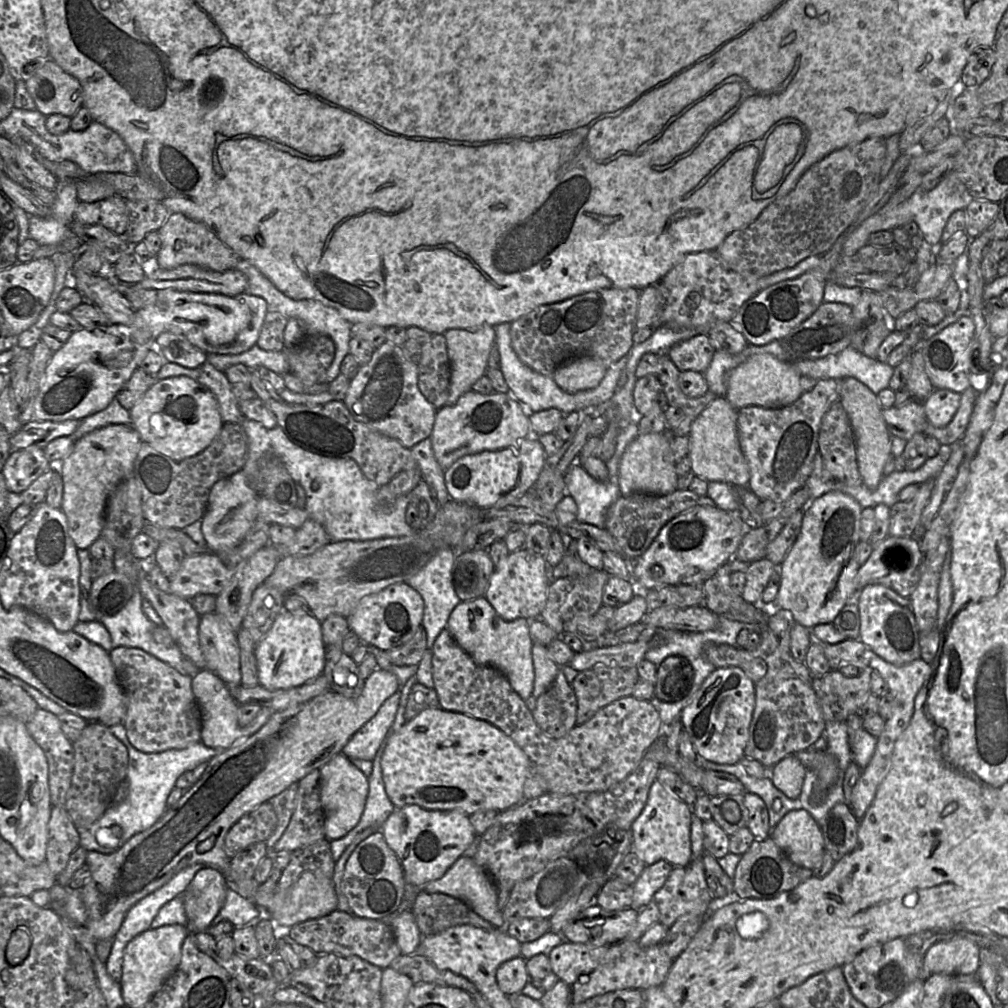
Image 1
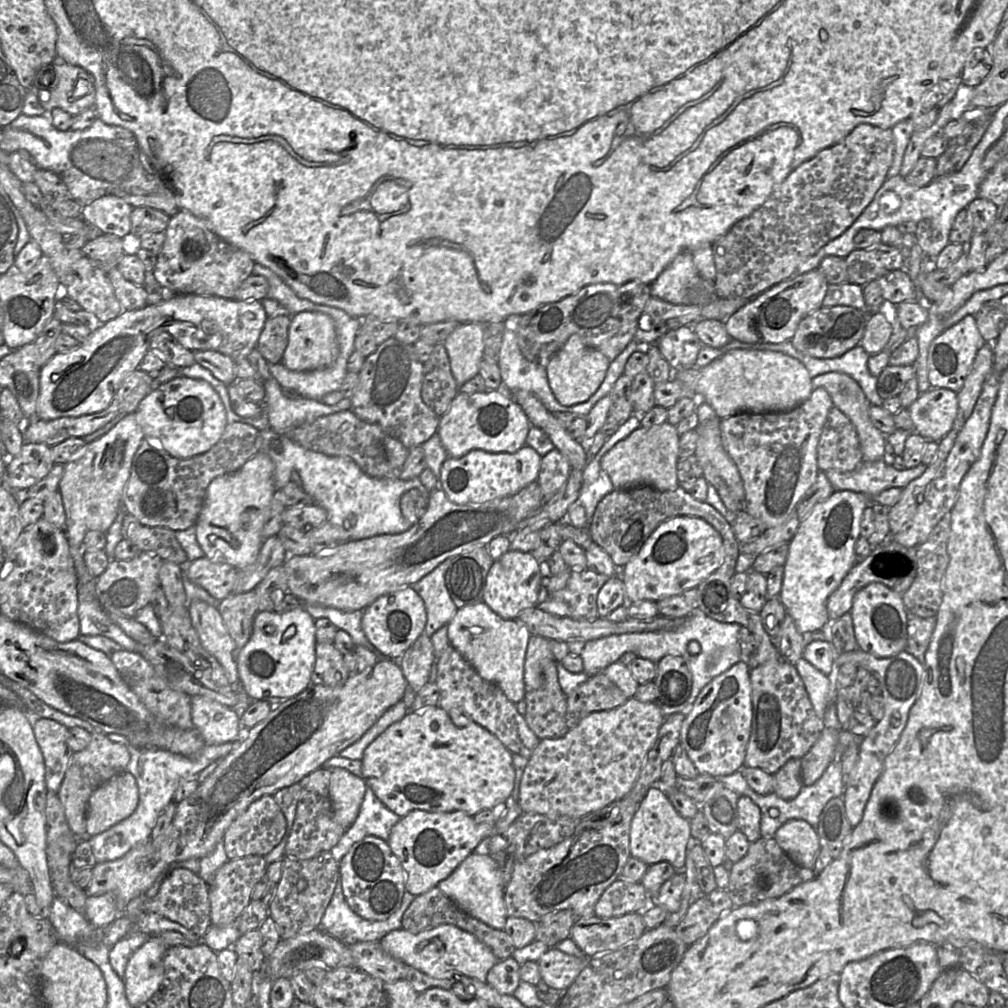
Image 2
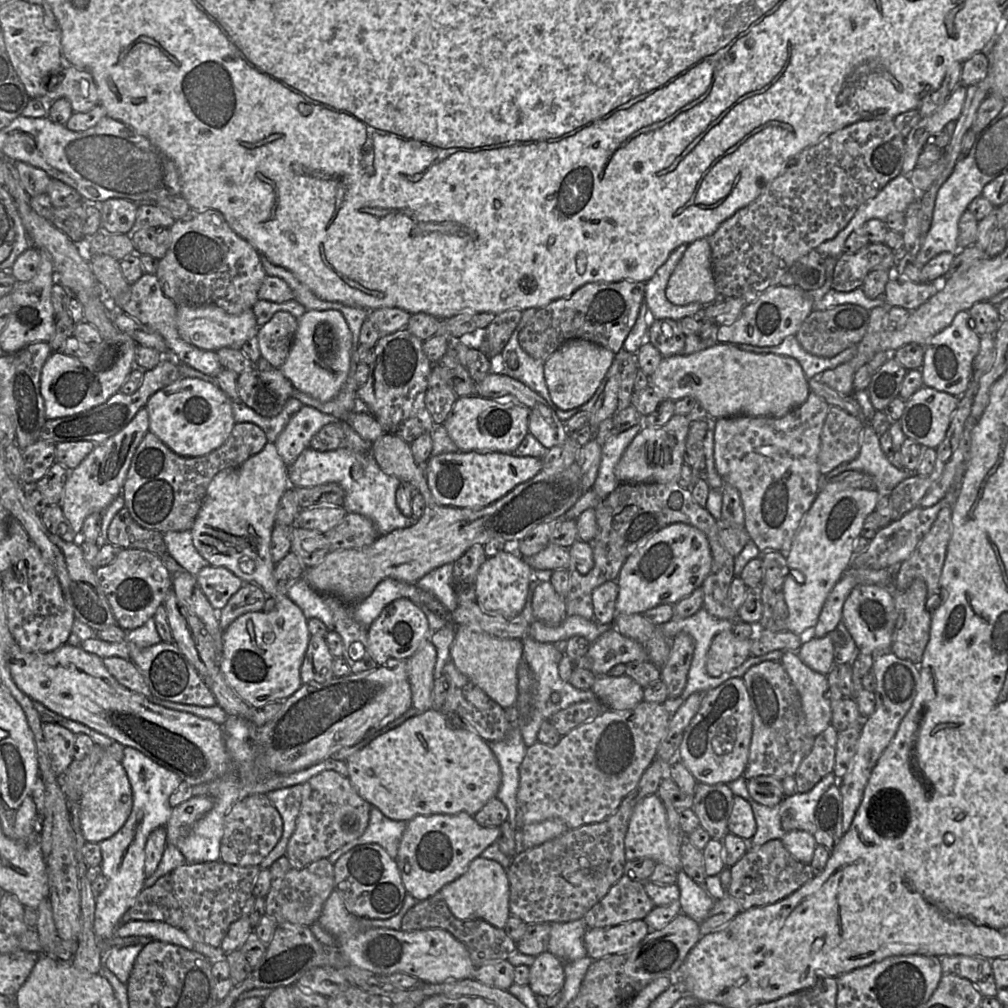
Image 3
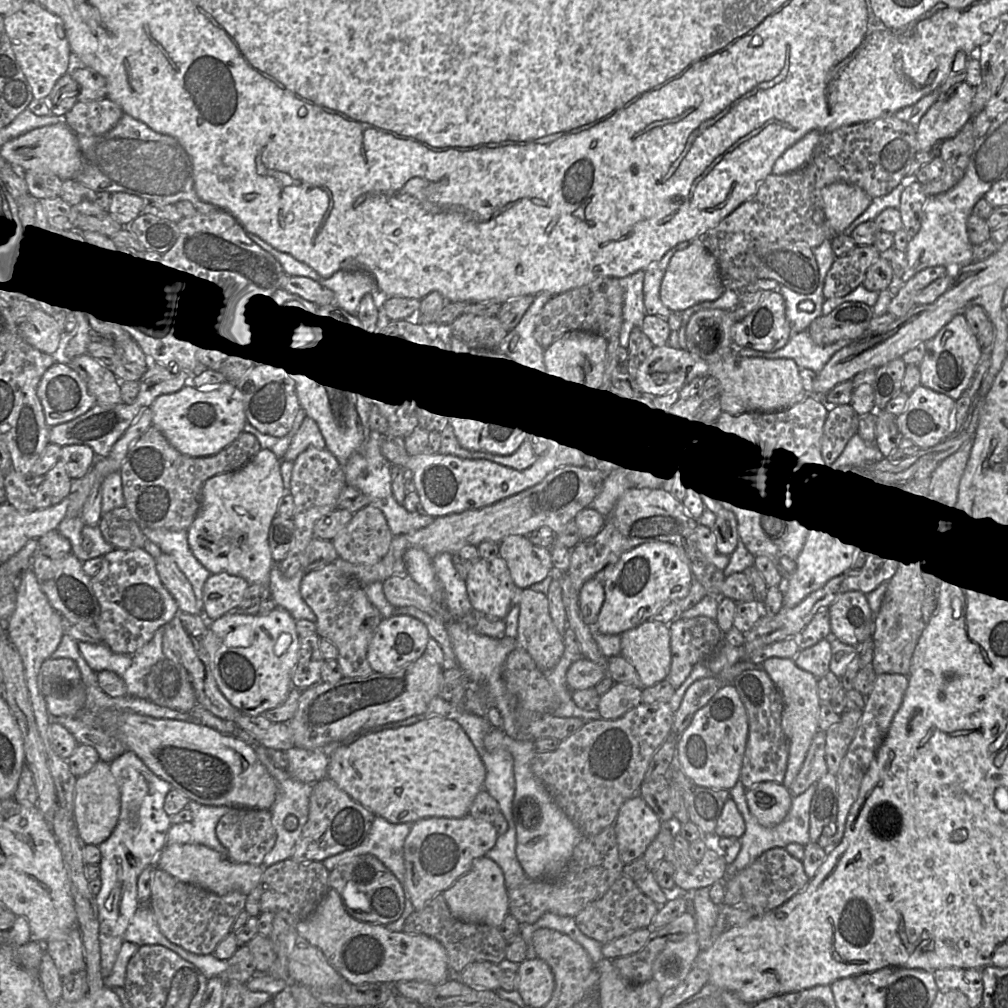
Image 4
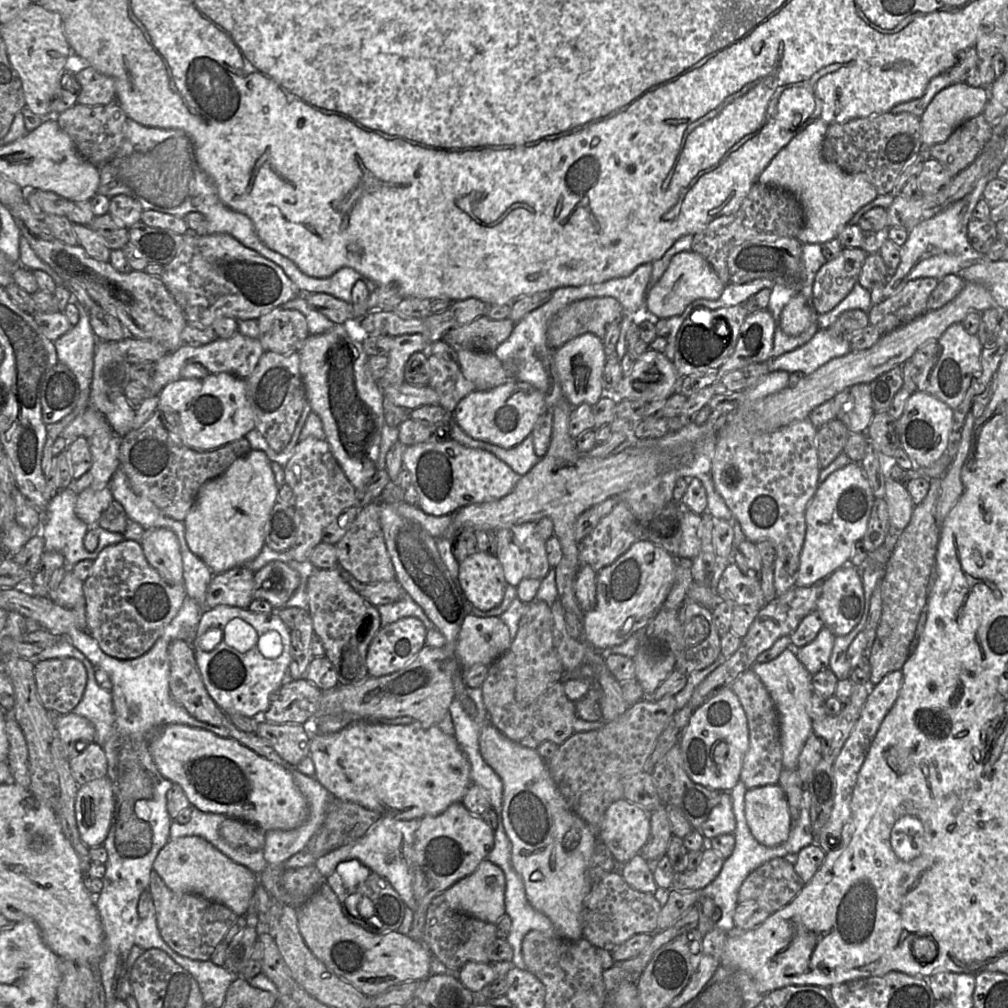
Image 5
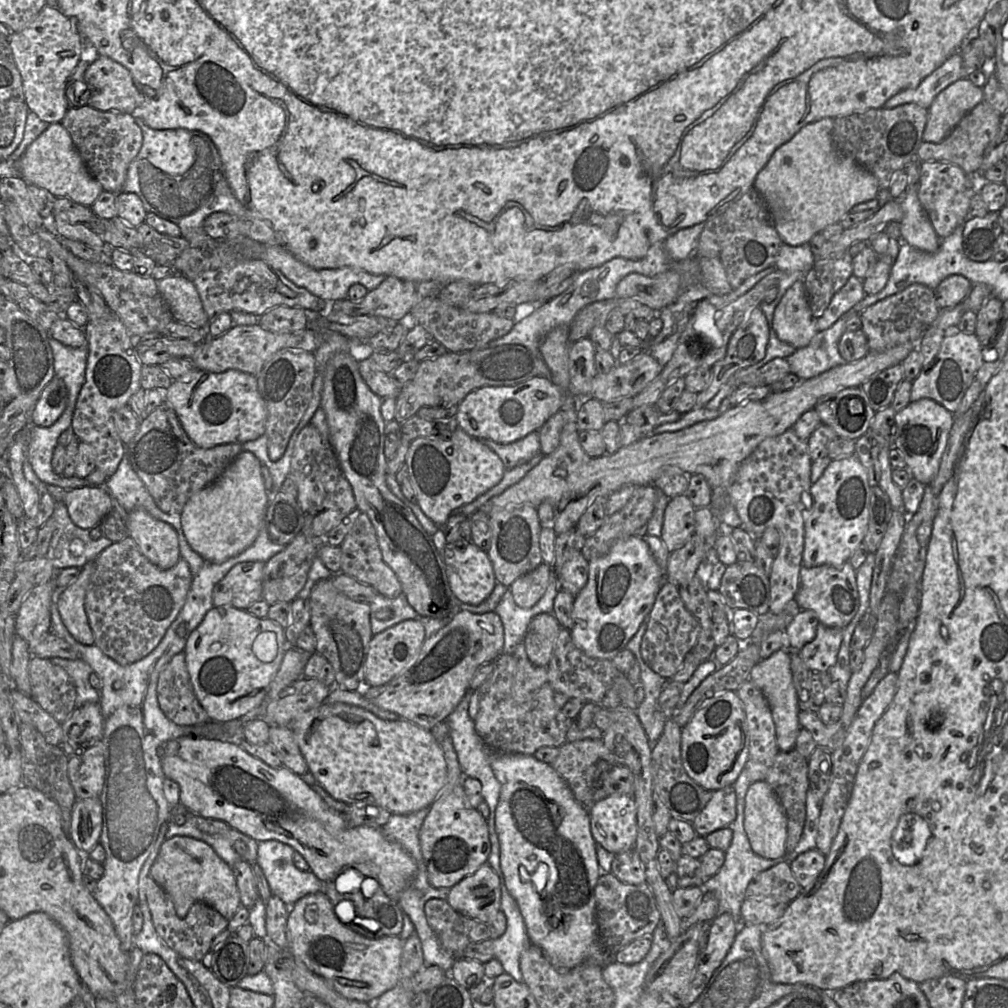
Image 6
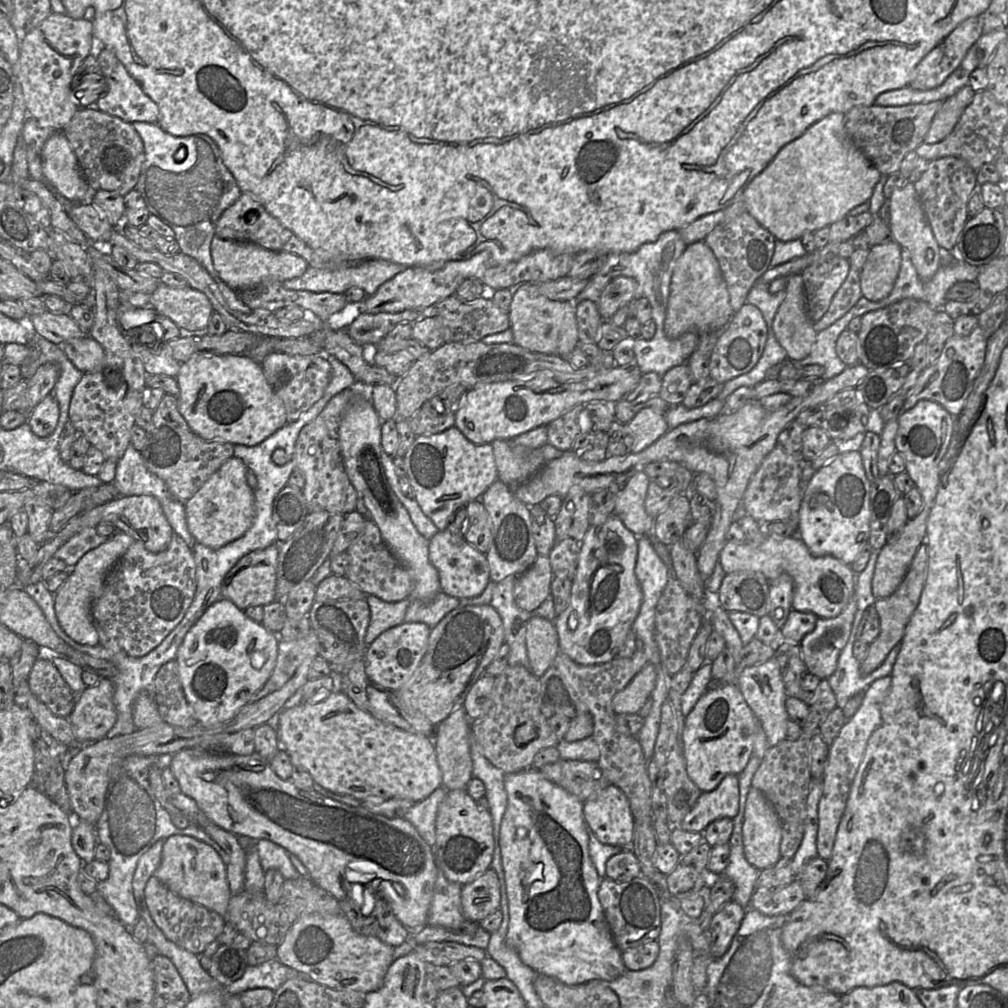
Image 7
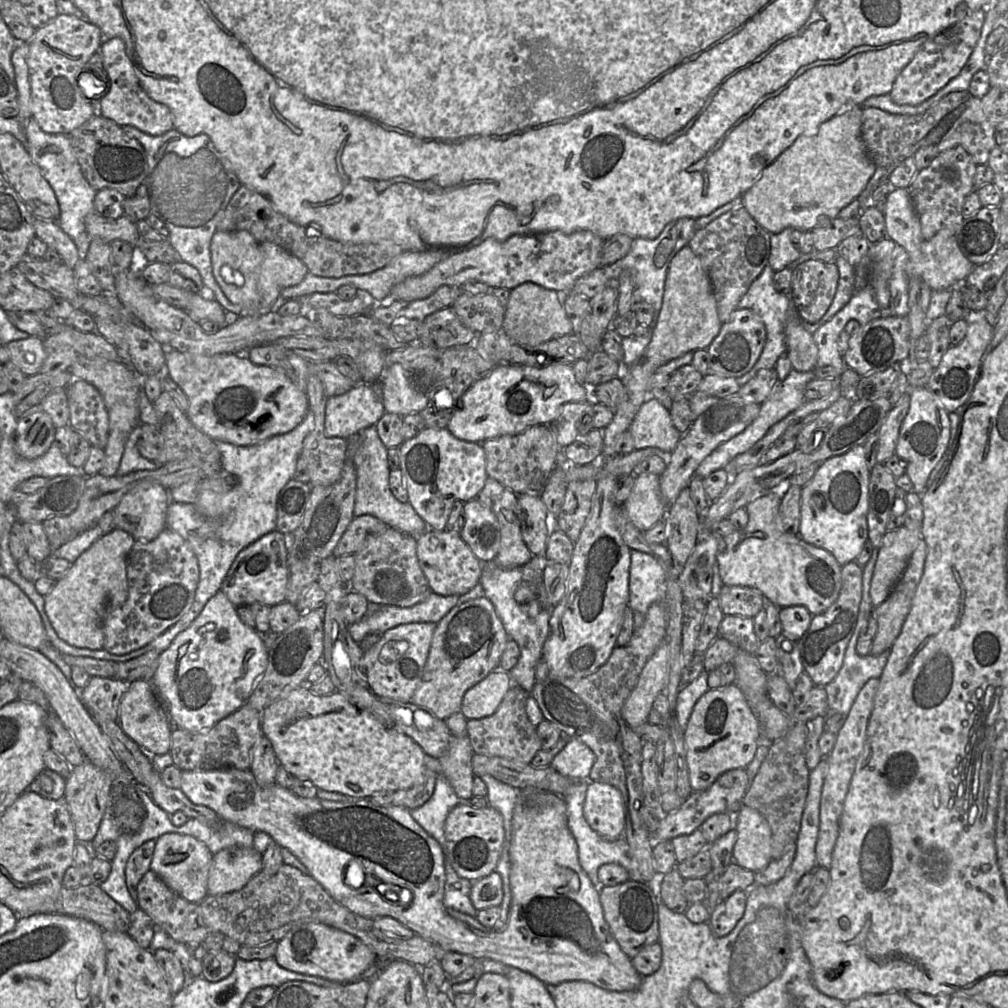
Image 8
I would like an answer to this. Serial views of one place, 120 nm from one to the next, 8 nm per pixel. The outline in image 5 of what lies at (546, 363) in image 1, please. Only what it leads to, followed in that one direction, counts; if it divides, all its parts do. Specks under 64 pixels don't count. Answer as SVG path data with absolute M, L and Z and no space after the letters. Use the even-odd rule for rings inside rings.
M612 297L585 298L567 305L549 321L547 344L556 349L569 340L591 333L603 340L609 324L620 324L623 309Z

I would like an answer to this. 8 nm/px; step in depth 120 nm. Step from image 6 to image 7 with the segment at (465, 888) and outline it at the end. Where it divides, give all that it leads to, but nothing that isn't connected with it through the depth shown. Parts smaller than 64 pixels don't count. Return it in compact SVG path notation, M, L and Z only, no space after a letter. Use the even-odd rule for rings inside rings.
M489 868L471 883L462 886L461 908L469 921L479 923L500 908L500 883L496 872Z

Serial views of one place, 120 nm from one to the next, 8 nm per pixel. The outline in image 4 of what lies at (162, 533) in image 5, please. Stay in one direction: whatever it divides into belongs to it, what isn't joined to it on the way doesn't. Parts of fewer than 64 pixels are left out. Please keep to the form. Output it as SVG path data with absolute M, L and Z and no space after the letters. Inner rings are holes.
M161 553L155 558L156 570L163 586L173 596L180 611L193 615L203 615L202 609L198 609L196 597L193 588L178 568L173 558Z

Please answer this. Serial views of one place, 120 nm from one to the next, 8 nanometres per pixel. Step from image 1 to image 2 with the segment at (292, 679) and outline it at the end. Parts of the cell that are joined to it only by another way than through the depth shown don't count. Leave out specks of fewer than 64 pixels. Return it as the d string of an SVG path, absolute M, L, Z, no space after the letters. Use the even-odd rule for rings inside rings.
M300 606L288 612L258 612L252 634L236 660L240 688L253 701L290 699L311 686L316 661L315 619Z

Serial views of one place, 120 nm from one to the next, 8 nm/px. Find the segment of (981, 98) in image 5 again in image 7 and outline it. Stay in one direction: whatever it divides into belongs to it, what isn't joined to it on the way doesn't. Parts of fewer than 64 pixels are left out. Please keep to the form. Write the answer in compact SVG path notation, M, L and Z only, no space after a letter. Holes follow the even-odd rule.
M966 85L953 96L943 101L936 113L930 129L924 137L924 142L934 144L945 139L954 129L966 107L972 102L974 90Z

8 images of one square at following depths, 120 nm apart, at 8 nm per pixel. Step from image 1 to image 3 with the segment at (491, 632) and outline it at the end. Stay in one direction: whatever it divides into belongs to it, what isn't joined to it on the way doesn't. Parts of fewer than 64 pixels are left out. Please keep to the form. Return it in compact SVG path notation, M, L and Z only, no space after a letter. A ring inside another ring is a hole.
M456 625L450 656L457 669L501 707L505 709L516 705L518 666L523 657L521 639L499 638L468 625Z

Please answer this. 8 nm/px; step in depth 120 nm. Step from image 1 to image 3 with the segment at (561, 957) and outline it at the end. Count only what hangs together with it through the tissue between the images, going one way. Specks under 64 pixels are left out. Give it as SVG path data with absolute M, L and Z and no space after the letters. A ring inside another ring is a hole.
M547 951L535 957L530 966L528 983L535 995L549 997L562 991L564 984L564 963L558 957Z

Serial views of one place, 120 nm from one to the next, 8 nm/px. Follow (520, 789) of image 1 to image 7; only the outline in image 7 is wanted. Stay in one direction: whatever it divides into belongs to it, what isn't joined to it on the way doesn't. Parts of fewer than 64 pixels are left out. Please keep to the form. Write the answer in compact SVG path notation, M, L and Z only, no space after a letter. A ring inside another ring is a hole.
M333 691L320 701L294 701L277 718L280 747L289 755L292 766L303 767L314 782L328 791L350 795L360 801L368 798L409 799L415 803L442 786L433 738L409 733L384 723L360 709L342 691Z

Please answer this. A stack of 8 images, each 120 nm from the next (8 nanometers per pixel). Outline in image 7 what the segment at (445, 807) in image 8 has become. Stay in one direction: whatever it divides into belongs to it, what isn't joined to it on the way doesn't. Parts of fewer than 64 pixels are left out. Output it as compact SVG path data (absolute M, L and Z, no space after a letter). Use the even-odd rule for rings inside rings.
M443 786L438 787L429 797L416 803L403 816L416 828L432 850L436 843L437 812L446 794L447 790Z

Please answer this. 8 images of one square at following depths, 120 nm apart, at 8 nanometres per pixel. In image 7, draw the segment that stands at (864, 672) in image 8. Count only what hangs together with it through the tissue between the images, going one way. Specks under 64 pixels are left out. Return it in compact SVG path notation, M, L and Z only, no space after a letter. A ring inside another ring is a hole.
M854 618L848 641L840 653L835 672L827 679L832 688L838 705L845 703L858 693L864 693L870 684L879 678L891 675L900 644L892 648L884 662L871 673L864 675L861 672L861 662L853 654L853 645L862 618Z

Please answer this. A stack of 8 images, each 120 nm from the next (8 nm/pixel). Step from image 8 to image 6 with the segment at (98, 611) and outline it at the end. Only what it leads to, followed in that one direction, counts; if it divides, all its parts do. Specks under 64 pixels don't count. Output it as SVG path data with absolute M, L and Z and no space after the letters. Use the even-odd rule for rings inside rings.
M94 561L87 562L77 580L56 595L56 605L63 624L76 640L85 645L95 644L85 610L86 591L94 568Z

